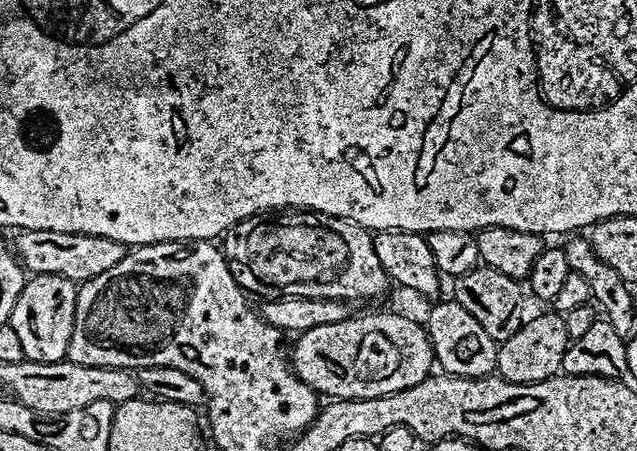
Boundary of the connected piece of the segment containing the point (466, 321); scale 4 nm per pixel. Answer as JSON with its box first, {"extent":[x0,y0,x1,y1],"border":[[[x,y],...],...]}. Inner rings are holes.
{"extent":[424,301,500,379],"border":[[[453,301],[436,304],[430,316],[424,319],[424,326],[434,350],[435,364],[445,374],[453,375],[456,379],[484,379],[495,374],[500,345],[488,337],[480,321],[476,321],[476,317],[472,317],[464,305]]]}

